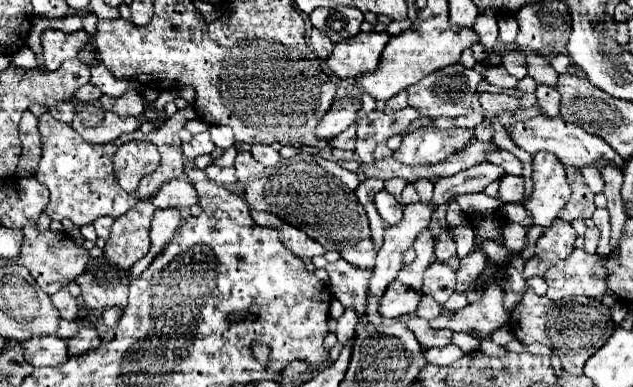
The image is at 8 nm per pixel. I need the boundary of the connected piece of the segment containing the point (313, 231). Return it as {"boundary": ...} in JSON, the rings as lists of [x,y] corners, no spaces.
{"boundary":[[[289,162],[277,174],[251,180],[245,188],[247,204],[253,210],[263,210],[279,216],[281,220],[301,228],[309,238],[317,240],[325,250],[337,250],[355,266],[375,264],[375,250],[371,246],[369,224],[355,192],[351,192],[337,176],[327,174],[313,162]]]}

